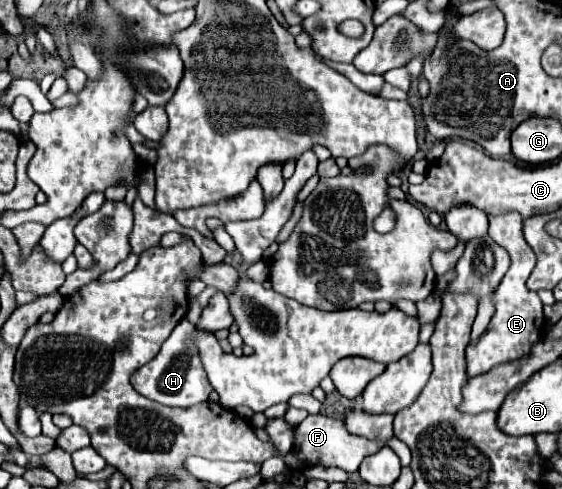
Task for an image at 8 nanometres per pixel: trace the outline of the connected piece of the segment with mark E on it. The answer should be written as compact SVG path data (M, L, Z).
M507 212L507 214L489 216L489 236L509 252L511 266L495 290L495 316L491 318L493 326L489 330L485 330L485 334L475 344L469 344L465 350L467 376L485 374L497 364L517 360L517 358L529 354L531 346L541 338L541 330L545 328L543 304L541 304L539 296L535 292L527 290L527 286L525 286L531 270L535 268L535 252L531 250L531 246L527 244L525 236L523 236L521 214Z

